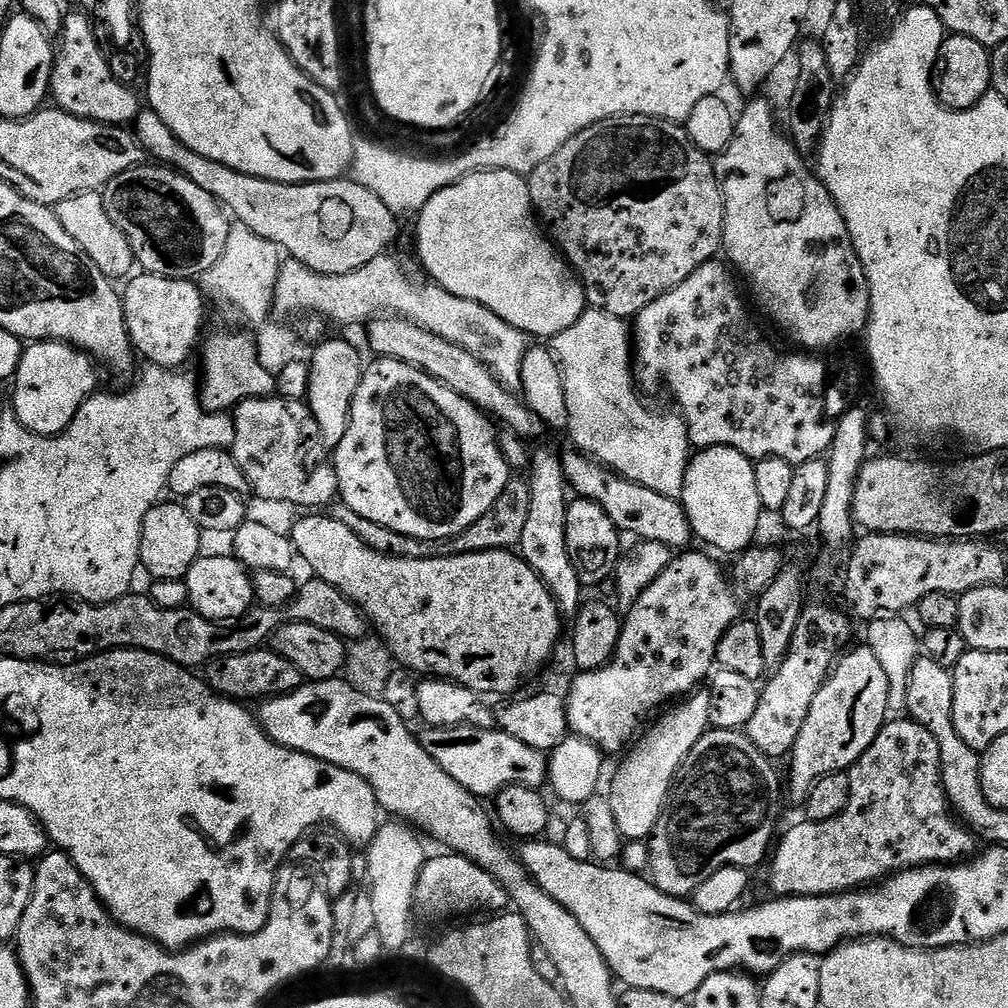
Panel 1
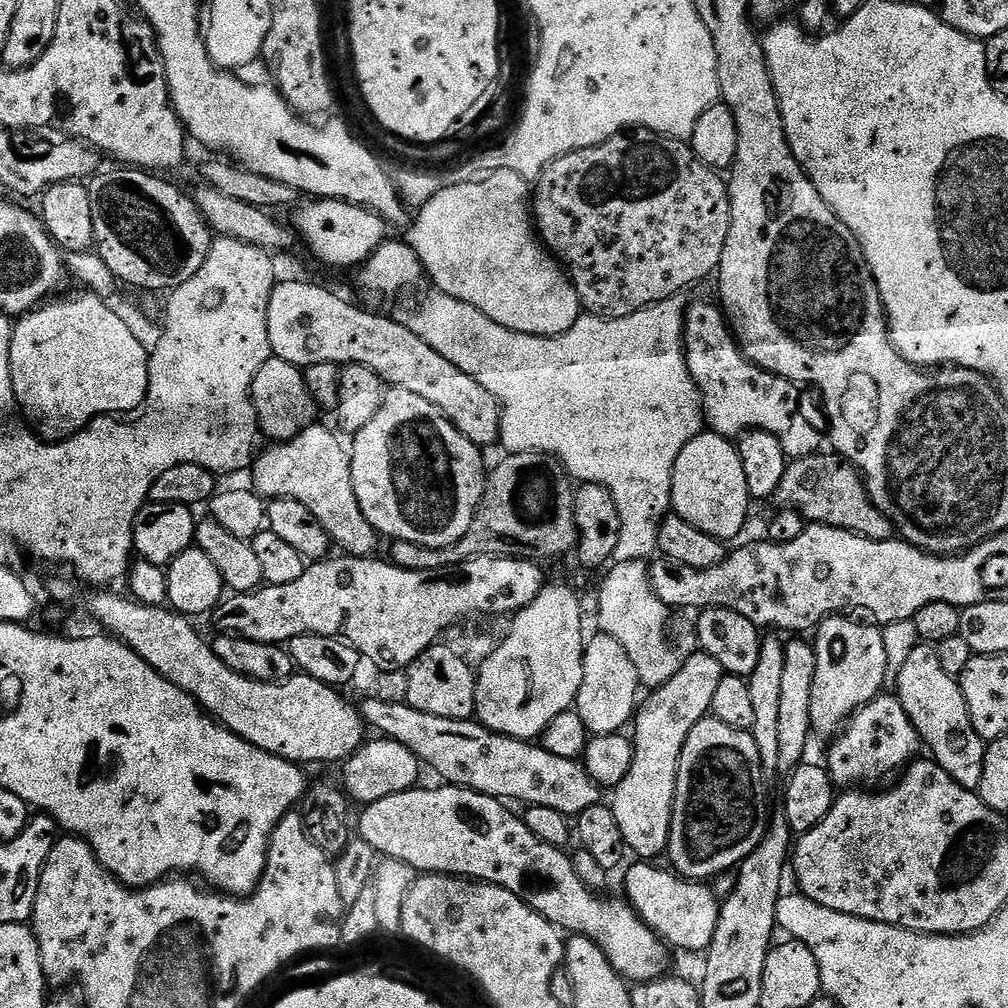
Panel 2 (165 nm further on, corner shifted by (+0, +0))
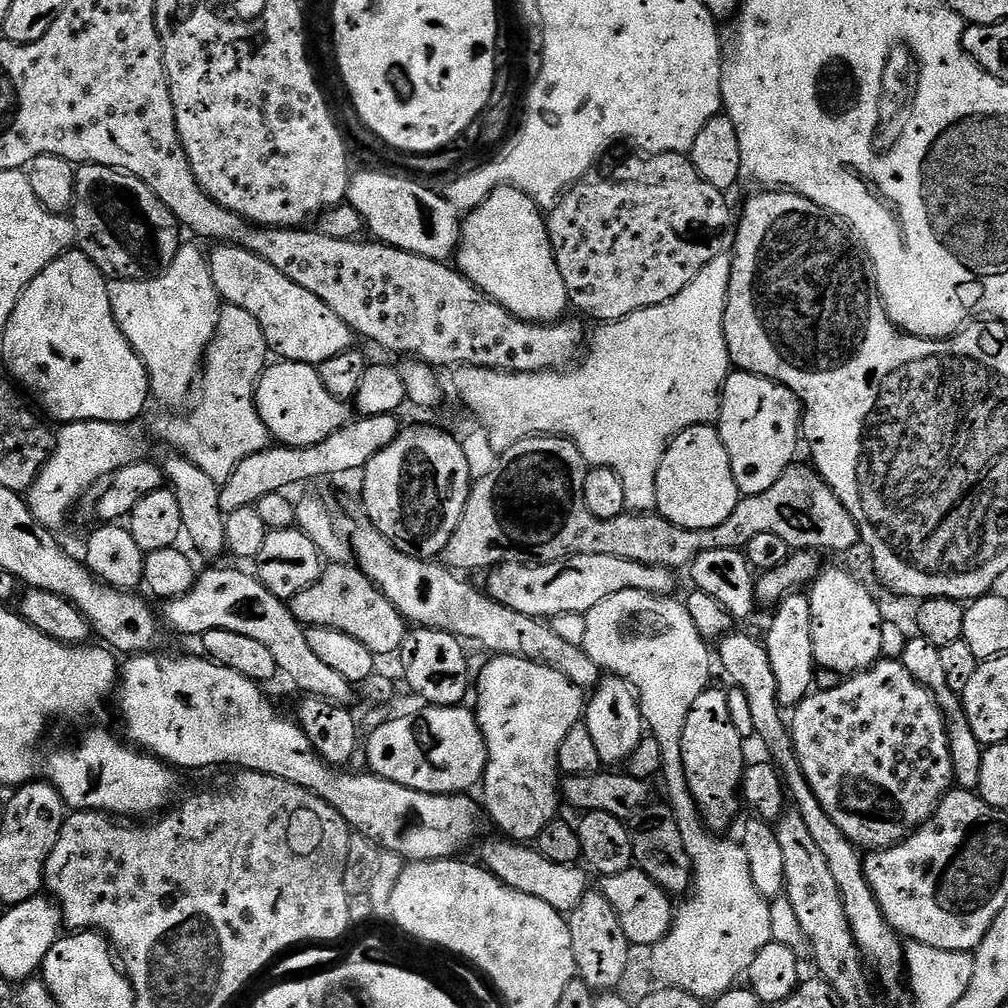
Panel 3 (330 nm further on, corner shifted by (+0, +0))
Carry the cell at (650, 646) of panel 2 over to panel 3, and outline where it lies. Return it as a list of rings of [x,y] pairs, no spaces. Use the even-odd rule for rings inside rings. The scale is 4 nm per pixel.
[[[622,590],[622,594],[610,594],[610,598],[605,598],[603,602],[598,602],[598,606],[594,606],[594,610],[583,613],[584,621],[586,622],[586,638],[583,642],[583,649],[586,654],[590,654],[590,659],[594,661],[605,673],[621,676],[621,678],[631,686],[633,692],[636,694],[636,699],[640,701],[640,713],[644,719],[647,731],[658,742],[658,750],[662,750],[662,766],[660,767],[660,776],[664,780],[664,796],[669,808],[671,808],[674,818],[678,822],[678,834],[682,834],[682,846],[686,850],[688,860],[692,864],[692,883],[690,885],[690,897],[684,905],[679,905],[678,911],[675,913],[672,921],[672,928],[667,934],[659,940],[658,943],[651,945],[650,952],[652,952],[652,972],[660,979],[661,985],[677,988],[678,990],[686,990],[690,994],[694,994],[698,999],[711,1002],[722,993],[730,991],[737,983],[736,980],[745,975],[750,966],[750,962],[754,962],[754,958],[758,954],[758,950],[762,950],[762,946],[773,943],[772,927],[770,926],[770,910],[771,903],[760,893],[758,888],[754,886],[754,880],[750,878],[750,858],[746,858],[746,850],[743,843],[732,840],[723,840],[725,837],[720,834],[713,834],[704,825],[704,820],[700,816],[694,798],[690,794],[690,788],[686,782],[686,766],[682,762],[682,730],[686,730],[686,718],[690,714],[690,710],[694,706],[694,698],[698,698],[698,694],[705,692],[710,687],[708,680],[712,676],[712,664],[714,668],[714,656],[708,653],[710,648],[709,641],[703,640],[698,634],[698,626],[694,626],[694,621],[690,618],[690,610],[687,603],[676,601],[672,596],[655,596],[654,594],[646,594],[642,590]]]

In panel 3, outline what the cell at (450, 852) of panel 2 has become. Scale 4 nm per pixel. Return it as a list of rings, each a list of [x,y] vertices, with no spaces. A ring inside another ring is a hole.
[[[147,650],[132,654],[123,661],[118,672],[118,696],[120,692],[120,716],[124,719],[123,735],[135,747],[153,755],[173,769],[216,768],[219,764],[233,764],[233,769],[245,772],[261,772],[276,776],[279,780],[302,786],[308,792],[321,796],[334,810],[342,814],[349,829],[366,837],[381,849],[395,852],[405,861],[446,860],[455,857],[468,844],[477,843],[476,835],[484,828],[485,809],[475,804],[468,794],[439,796],[429,792],[415,792],[406,786],[398,786],[378,776],[363,774],[351,776],[348,770],[339,776],[316,755],[316,748],[306,738],[295,719],[287,720],[264,697],[259,683],[226,666],[216,664],[203,655],[167,656],[161,650]]]

